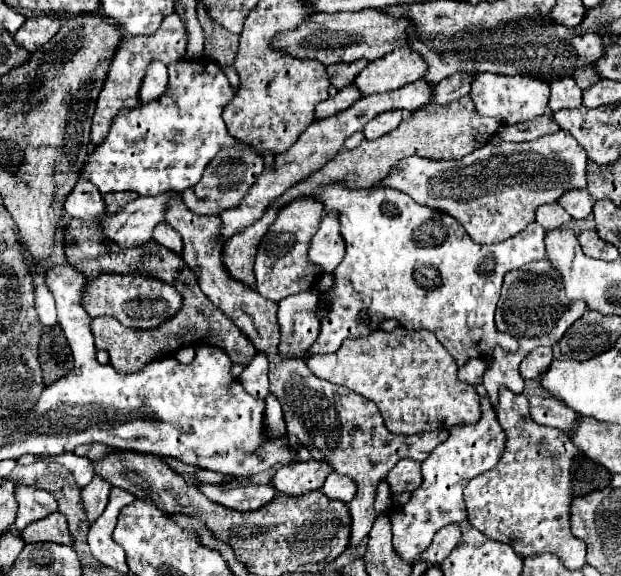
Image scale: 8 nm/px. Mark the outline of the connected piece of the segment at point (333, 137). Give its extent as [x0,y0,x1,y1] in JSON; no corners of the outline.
[221,80,431,240]

